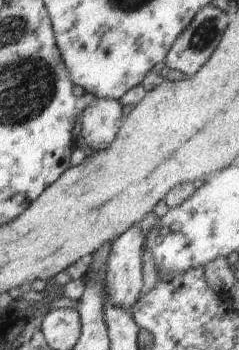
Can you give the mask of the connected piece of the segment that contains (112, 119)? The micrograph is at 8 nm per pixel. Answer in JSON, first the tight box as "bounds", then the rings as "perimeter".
{"bounds":[80,98,124,152],"perimeter":[[[95,98],[80,117],[81,135],[94,152],[112,145],[124,117],[120,100]]]}

